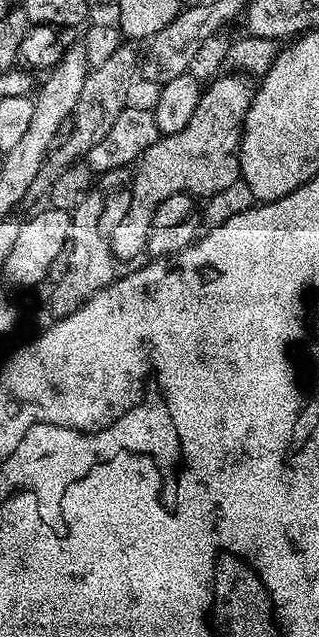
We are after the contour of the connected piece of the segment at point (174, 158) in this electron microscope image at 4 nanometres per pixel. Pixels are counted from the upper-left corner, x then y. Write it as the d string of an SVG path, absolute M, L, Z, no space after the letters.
M225 72L222 78L217 79L209 86L206 85L201 92L201 99L199 100L199 108L195 108L195 113L191 115L191 120L183 128L183 132L175 132L174 134L167 134L158 137L155 144L151 144L151 148L147 148L147 152L143 152L140 158L135 163L133 171L133 180L131 183L131 209L127 212L127 217L115 227L115 232L108 234L109 247L113 249L114 259L120 260L122 263L129 262L132 258L142 257L145 254L145 245L149 239L149 232L153 229L153 217L155 216L155 208L159 208L159 204L163 204L163 200L167 200L167 196L175 196L176 194L184 194L186 192L194 196L208 196L210 194L218 194L223 192L223 188L231 188L231 184L238 182L241 176L241 165L239 164L239 156L237 153L241 150L241 129L245 123L247 116L247 108L251 108L251 100L253 99L253 92L255 89L254 83L249 83L248 77L242 76L237 72Z

